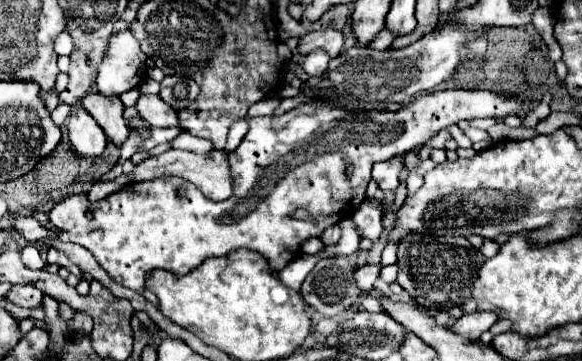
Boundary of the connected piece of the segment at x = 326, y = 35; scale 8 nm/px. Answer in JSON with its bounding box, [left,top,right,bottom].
[298,27,344,57]

